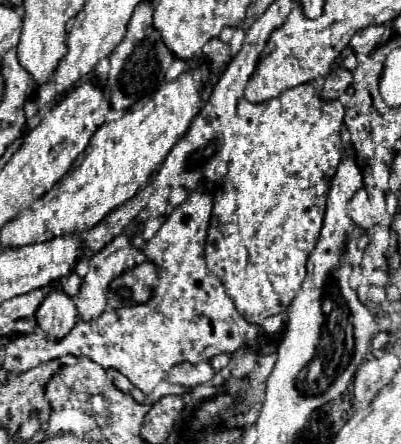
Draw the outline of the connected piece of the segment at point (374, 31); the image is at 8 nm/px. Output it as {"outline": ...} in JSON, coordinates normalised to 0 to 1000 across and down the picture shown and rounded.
{"outline":[[[918,59],[908,63],[903,72],[888,72],[873,90],[873,108],[893,122],[893,126],[908,126],[908,122],[923,122],[933,117],[948,95],[953,95],[953,77],[958,77],[958,63],[953,59]]]}

